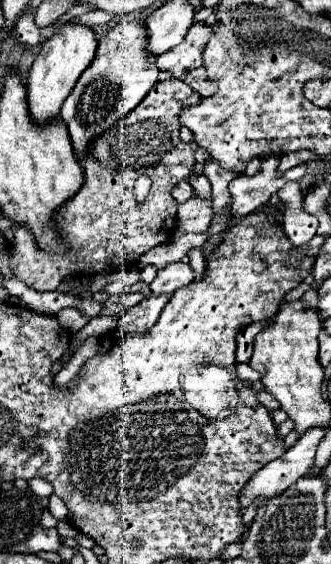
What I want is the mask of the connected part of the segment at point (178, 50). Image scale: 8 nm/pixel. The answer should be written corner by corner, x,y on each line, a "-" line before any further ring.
193,23
185,35
185,39
169,49
167,53
157,57
159,71
171,73
173,77
185,81
199,95
213,95
215,83
207,81
207,73
203,69
201,51
211,37
211,27
205,23

